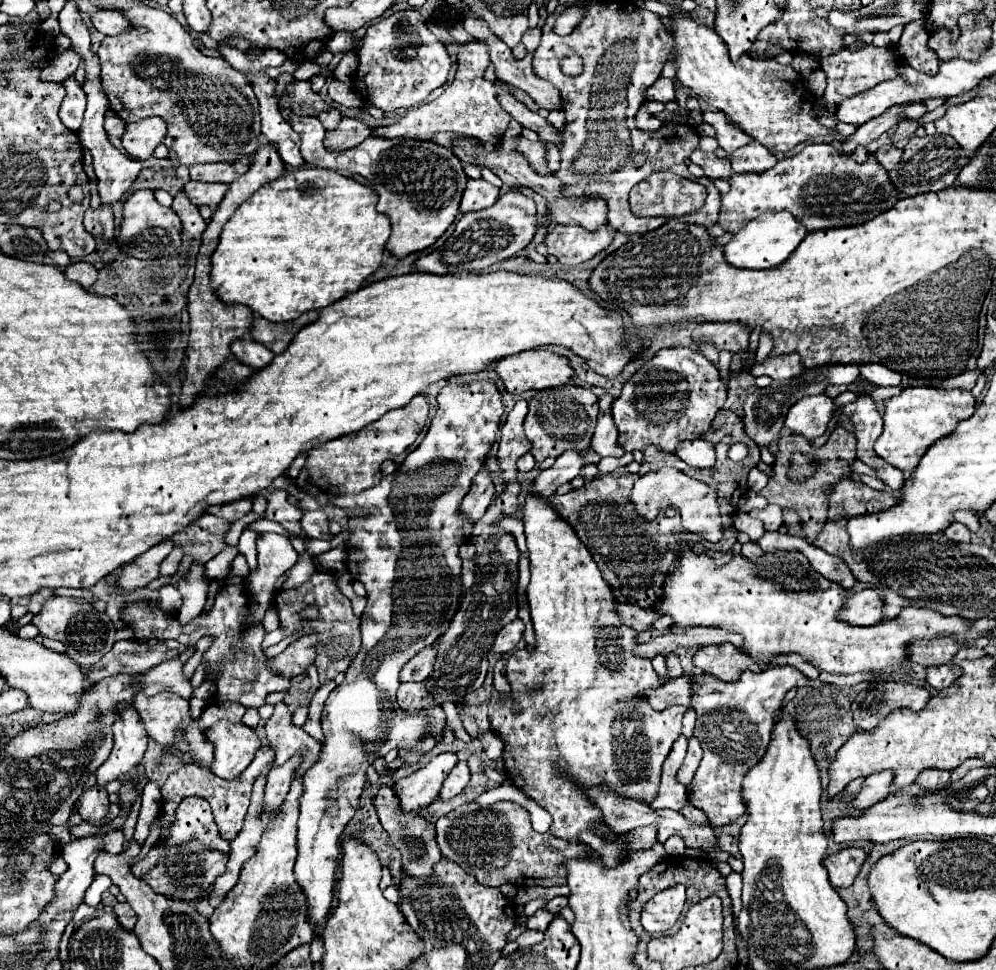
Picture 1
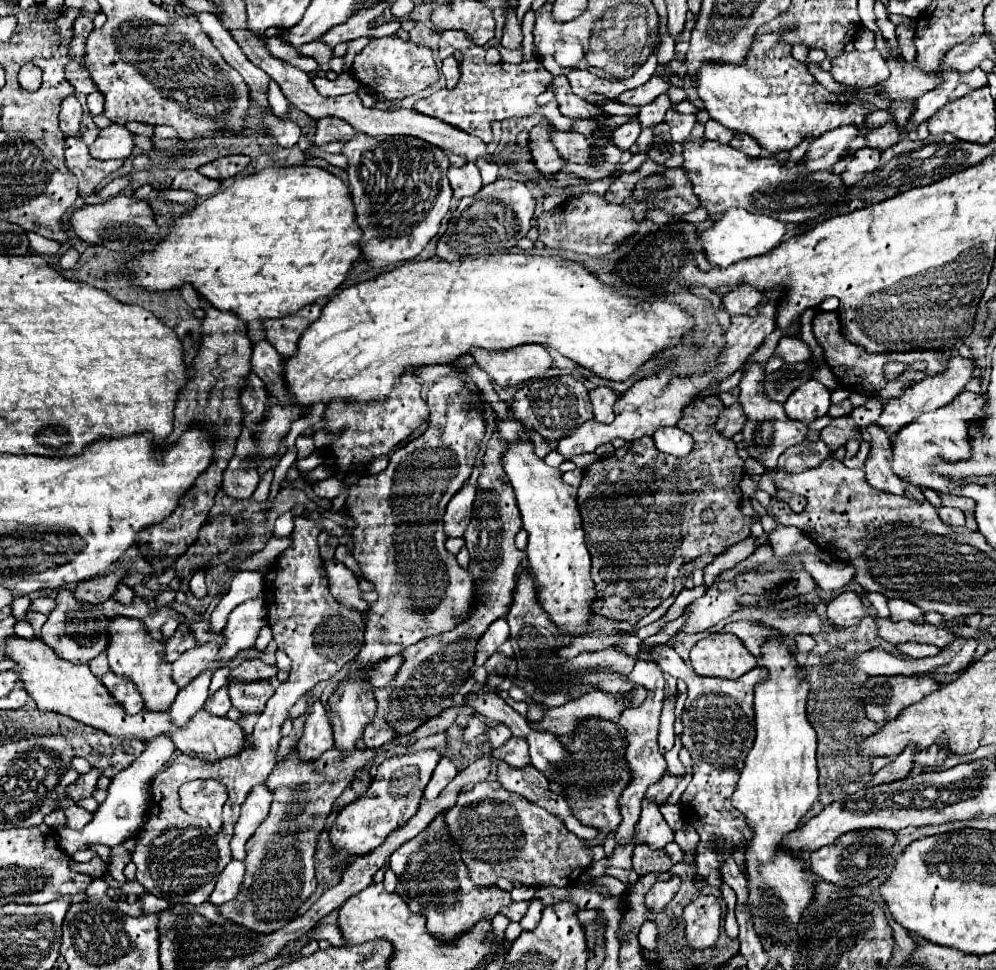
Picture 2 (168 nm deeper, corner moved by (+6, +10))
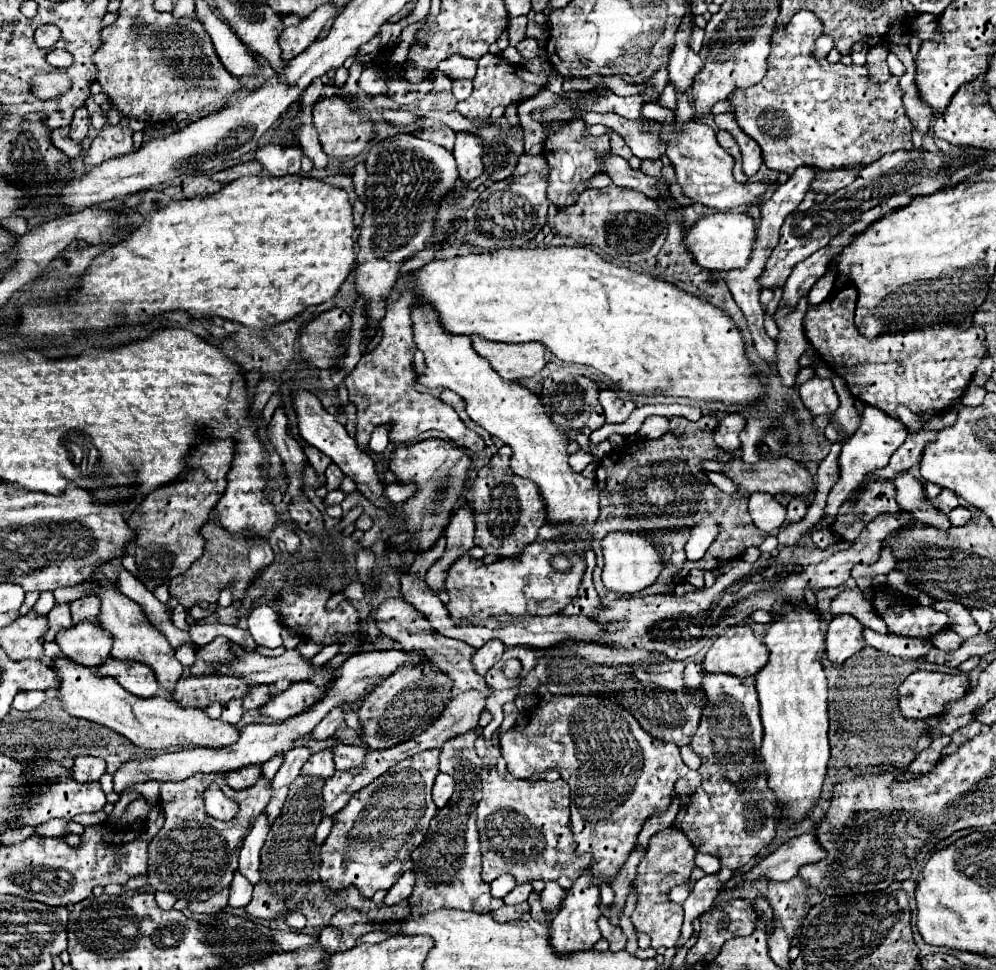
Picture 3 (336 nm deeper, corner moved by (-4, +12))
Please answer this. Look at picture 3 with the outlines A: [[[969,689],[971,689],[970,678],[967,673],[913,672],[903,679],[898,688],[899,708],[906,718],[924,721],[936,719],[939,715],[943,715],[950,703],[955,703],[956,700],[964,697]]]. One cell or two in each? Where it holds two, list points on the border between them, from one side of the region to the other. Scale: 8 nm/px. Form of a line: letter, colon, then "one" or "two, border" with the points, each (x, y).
A: one

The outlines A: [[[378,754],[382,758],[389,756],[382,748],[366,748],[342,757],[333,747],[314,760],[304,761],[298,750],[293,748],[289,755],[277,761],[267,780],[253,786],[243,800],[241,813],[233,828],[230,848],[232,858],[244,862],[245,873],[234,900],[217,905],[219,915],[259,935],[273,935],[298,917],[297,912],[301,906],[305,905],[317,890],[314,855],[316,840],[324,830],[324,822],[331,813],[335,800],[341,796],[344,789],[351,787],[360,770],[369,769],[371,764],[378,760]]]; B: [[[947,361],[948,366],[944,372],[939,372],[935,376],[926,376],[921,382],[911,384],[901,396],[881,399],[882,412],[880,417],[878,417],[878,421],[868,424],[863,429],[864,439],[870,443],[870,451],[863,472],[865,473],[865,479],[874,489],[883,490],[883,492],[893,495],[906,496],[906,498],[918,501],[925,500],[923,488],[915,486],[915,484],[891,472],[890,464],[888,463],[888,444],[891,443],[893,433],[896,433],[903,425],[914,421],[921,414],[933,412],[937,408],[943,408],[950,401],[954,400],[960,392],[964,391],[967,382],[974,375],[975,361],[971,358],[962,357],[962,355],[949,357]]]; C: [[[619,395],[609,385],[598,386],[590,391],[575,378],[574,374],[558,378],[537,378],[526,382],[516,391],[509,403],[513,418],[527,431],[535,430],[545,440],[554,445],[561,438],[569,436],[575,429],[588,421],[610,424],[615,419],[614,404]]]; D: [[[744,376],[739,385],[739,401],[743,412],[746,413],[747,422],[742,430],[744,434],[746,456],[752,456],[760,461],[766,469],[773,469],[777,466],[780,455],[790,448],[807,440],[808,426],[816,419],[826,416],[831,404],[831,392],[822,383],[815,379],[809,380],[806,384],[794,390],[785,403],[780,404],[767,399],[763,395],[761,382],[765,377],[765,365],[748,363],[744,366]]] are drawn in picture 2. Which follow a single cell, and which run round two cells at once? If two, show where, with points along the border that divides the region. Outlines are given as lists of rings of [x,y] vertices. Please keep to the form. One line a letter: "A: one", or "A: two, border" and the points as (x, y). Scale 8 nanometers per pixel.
A: two, border (266, 781), (265, 784), (272, 795), (271, 803), (265, 818), (245, 841), (243, 860)
B: two, border (874, 423), (880, 424), (891, 438)
C: two, border (589, 391), (588, 395), (594, 419)
D: two, border (783, 404), (783, 410), (791, 419), (807, 424)

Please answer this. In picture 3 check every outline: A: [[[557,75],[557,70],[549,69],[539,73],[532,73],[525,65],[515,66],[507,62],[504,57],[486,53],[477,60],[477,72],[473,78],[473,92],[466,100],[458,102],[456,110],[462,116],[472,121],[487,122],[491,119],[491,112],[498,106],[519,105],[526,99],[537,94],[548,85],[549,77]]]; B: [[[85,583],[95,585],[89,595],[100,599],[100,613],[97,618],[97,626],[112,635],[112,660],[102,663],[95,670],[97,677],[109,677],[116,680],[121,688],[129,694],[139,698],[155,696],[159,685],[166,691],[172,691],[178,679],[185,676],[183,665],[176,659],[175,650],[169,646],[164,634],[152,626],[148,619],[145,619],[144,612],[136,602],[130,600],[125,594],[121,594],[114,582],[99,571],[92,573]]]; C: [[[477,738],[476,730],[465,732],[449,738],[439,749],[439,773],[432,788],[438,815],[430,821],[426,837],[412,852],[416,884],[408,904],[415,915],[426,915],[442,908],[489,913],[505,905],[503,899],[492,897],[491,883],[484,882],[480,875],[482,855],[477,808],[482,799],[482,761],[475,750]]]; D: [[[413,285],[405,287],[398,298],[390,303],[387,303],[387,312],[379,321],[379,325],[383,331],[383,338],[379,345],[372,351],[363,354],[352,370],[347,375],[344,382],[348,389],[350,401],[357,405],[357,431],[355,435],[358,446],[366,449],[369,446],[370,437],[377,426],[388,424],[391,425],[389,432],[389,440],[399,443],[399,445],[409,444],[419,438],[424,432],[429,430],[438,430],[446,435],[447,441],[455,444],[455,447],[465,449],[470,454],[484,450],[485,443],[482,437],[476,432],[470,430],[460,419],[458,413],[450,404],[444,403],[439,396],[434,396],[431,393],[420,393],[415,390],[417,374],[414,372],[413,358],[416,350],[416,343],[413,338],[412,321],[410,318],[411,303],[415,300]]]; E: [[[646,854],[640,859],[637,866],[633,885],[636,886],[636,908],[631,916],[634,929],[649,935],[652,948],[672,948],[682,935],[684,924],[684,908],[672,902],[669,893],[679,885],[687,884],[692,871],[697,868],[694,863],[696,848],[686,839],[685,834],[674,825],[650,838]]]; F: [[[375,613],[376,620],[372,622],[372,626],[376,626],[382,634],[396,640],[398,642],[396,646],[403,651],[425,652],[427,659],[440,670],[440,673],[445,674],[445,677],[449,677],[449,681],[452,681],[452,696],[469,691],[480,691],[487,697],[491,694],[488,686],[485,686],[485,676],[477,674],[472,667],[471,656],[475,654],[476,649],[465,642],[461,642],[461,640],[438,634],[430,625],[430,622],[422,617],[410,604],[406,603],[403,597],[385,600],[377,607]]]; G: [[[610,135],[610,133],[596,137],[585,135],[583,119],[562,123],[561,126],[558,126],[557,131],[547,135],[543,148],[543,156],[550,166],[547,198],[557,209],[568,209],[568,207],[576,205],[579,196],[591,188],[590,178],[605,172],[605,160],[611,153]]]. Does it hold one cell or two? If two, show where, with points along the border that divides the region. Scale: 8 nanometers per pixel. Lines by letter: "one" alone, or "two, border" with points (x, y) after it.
A: one
B: two, border (112, 658), (141, 661), (151, 669), (159, 684)
C: two, border (439, 773), (447, 773), (454, 782), (454, 790), (448, 801), (439, 808)
D: one
E: one
F: one
G: one

